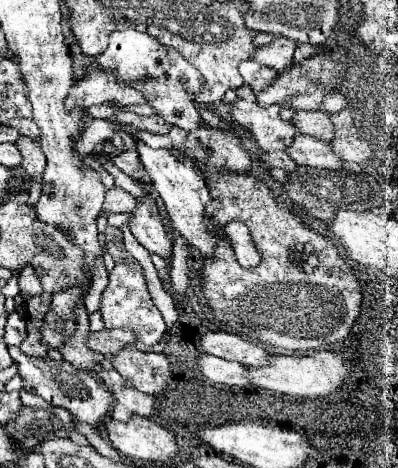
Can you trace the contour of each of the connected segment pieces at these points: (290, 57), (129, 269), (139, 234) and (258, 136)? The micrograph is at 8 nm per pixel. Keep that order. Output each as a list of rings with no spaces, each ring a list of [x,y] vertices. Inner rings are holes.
[[[284,36],[276,38],[272,44],[266,44],[266,46],[260,46],[252,60],[260,62],[262,66],[268,66],[268,68],[274,68],[276,72],[284,72],[284,68],[292,66],[294,62],[294,48],[296,48],[296,40],[288,40]]]
[[[108,226],[104,230],[106,238],[108,238],[108,252],[110,256],[114,258],[116,266],[114,270],[110,272],[110,278],[108,278],[108,286],[106,290],[102,292],[102,298],[100,298],[100,314],[102,314],[102,320],[104,320],[104,326],[106,328],[132,328],[134,334],[146,344],[146,346],[154,346],[162,334],[166,332],[166,324],[164,324],[164,318],[162,314],[158,312],[158,308],[152,304],[150,300],[150,292],[148,292],[148,286],[146,286],[146,278],[142,274],[142,268],[140,264],[128,256],[128,252],[124,250],[124,242],[122,242],[122,230],[120,228],[114,228],[114,226]]]
[[[146,196],[146,202],[138,202],[138,208],[132,214],[134,214],[134,220],[130,224],[130,230],[136,236],[136,240],[148,252],[162,256],[164,260],[170,260],[172,240],[168,238],[168,232],[164,230],[164,224],[154,200]]]
[[[248,84],[236,88],[236,100],[230,104],[230,118],[240,128],[248,130],[263,151],[282,151],[300,134],[292,122],[280,118],[282,106],[272,104],[262,108],[254,90]]]

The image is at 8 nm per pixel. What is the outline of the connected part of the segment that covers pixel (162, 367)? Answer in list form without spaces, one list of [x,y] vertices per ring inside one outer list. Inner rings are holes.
[[[126,344],[112,364],[134,388],[146,394],[162,394],[168,388],[170,360],[162,352],[142,352],[134,344]]]

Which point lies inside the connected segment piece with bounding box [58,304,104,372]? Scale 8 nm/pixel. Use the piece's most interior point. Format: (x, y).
(77, 353)

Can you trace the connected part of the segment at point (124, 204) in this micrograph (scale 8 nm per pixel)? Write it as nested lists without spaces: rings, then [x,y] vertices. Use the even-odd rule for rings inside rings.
[[[114,186],[106,192],[106,200],[102,204],[104,212],[132,212],[136,208],[136,198],[126,190]]]

